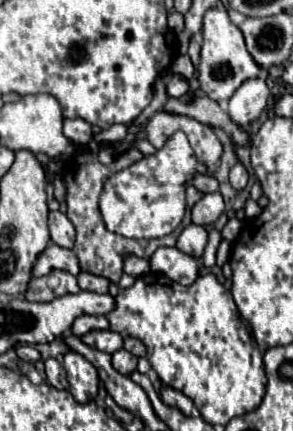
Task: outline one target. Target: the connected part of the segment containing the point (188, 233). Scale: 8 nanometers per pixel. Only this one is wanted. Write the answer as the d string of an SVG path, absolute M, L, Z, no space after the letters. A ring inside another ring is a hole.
M190 224L182 230L182 234L178 236L178 244L176 248L188 256L194 256L194 258L200 258L204 248L208 244L208 232L206 228L202 226L196 226L196 224Z

